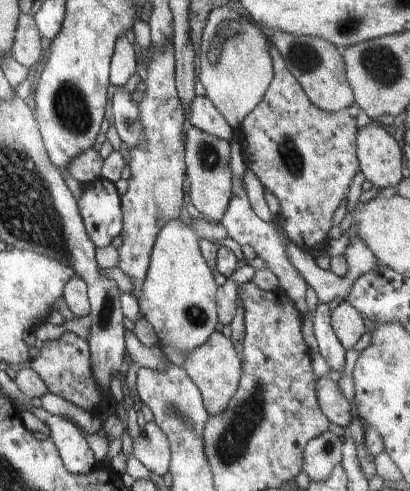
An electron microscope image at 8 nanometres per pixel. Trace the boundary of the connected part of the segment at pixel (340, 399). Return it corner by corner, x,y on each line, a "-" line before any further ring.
327,377
318,379
316,394
321,411
330,423
347,428
354,416
353,403
344,397
337,382

